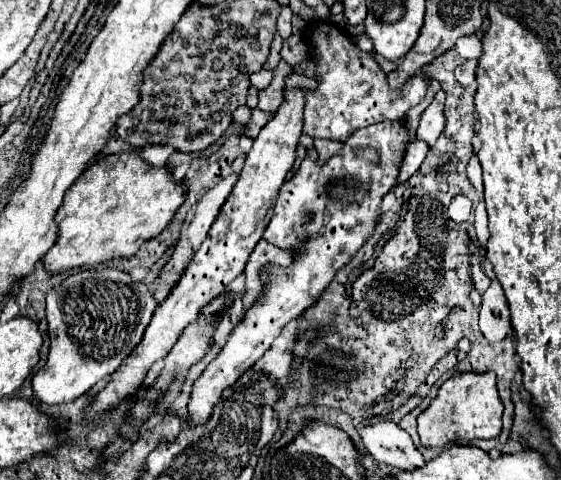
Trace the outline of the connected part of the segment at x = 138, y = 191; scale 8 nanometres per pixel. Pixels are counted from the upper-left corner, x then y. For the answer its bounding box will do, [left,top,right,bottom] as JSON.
[42,152,188,274]

